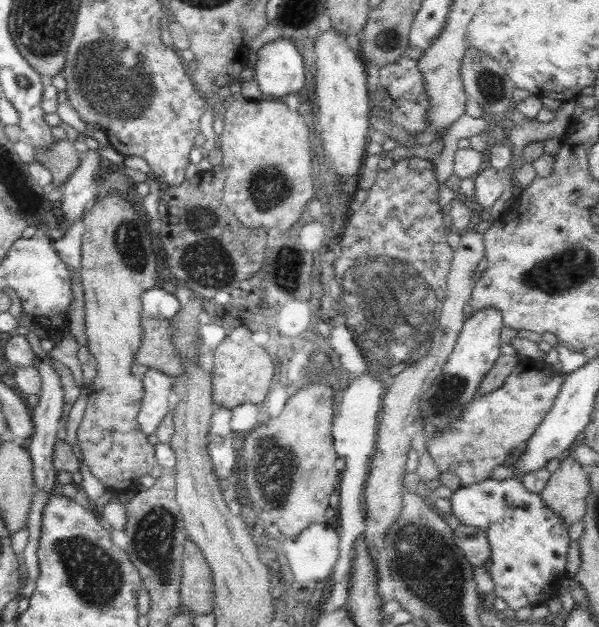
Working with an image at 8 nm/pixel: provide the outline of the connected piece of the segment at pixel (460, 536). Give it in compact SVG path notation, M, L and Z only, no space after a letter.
M460 524L453 530L454 543L462 550L468 562L482 567L490 559L490 545L487 534L479 528Z

